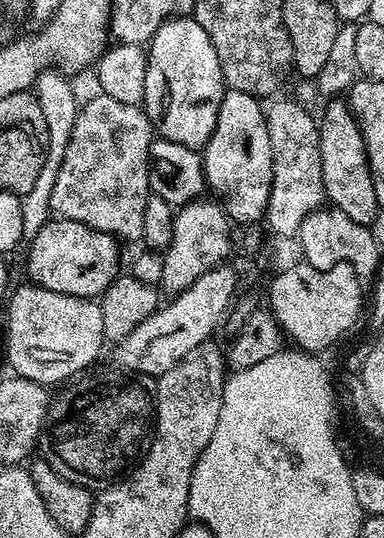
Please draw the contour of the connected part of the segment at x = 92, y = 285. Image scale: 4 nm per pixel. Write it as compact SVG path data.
M55 217L53 221L44 223L30 242L30 251L26 254L29 281L52 292L97 299L119 277L119 239L96 228L88 228L88 224L80 224L76 220Z

